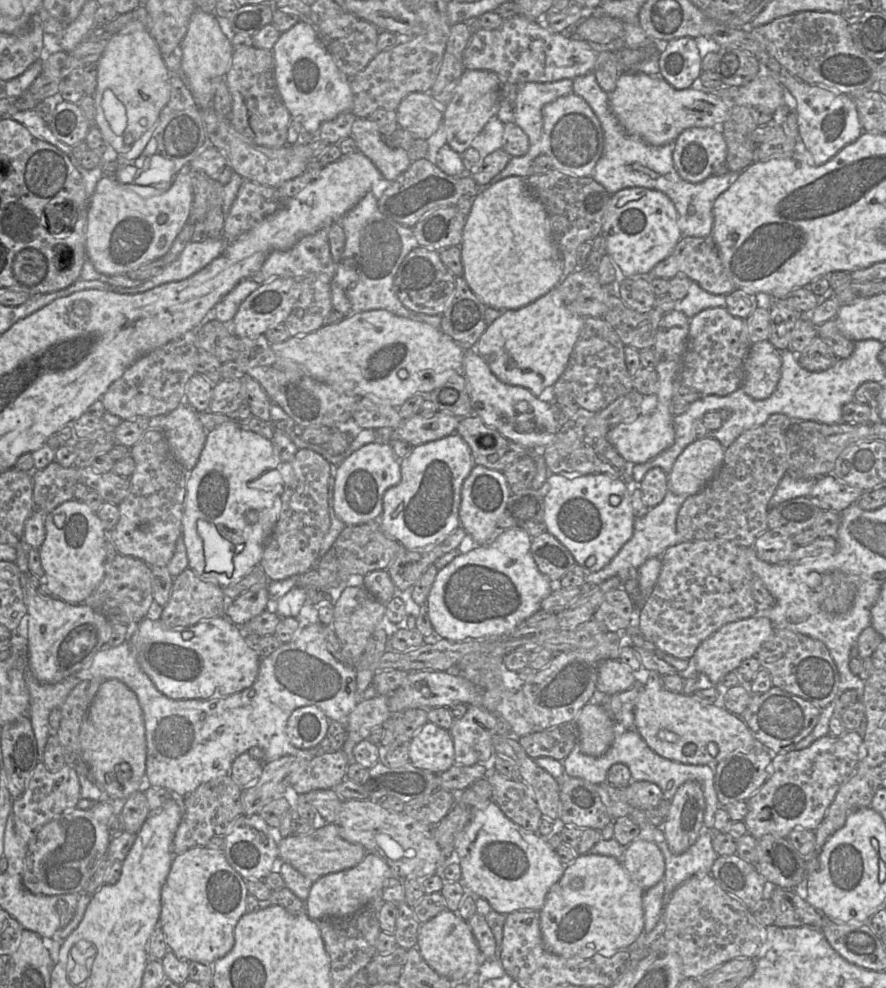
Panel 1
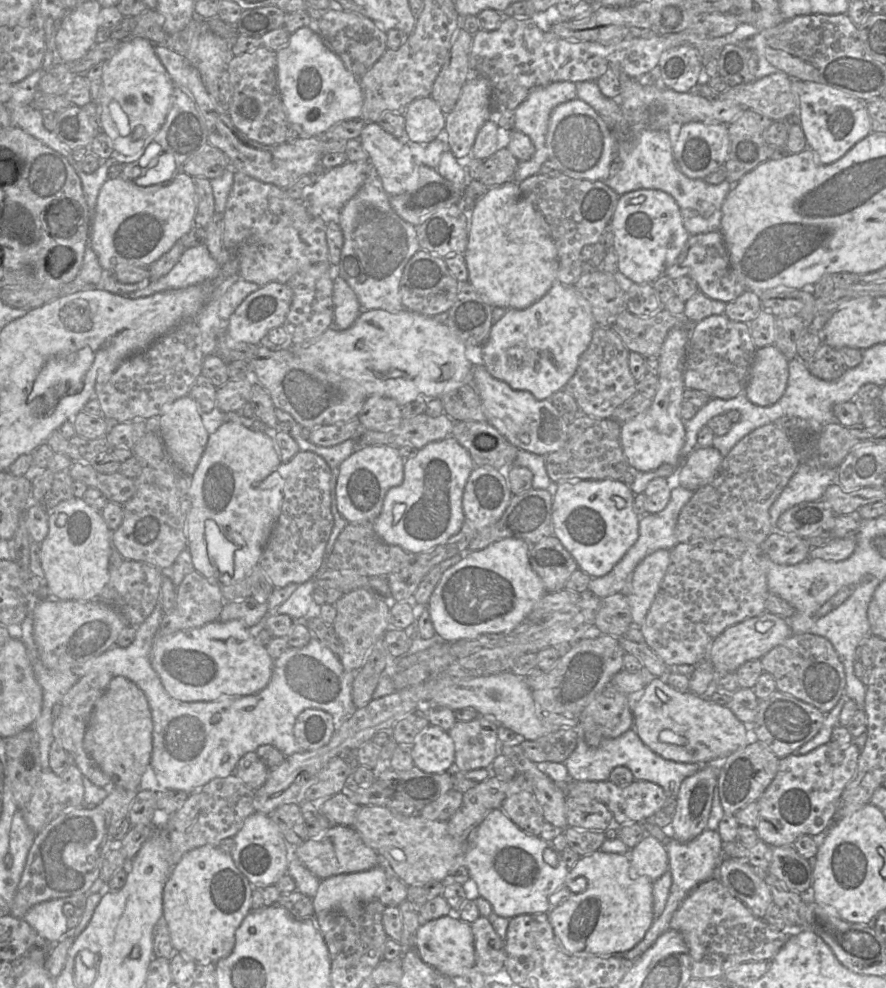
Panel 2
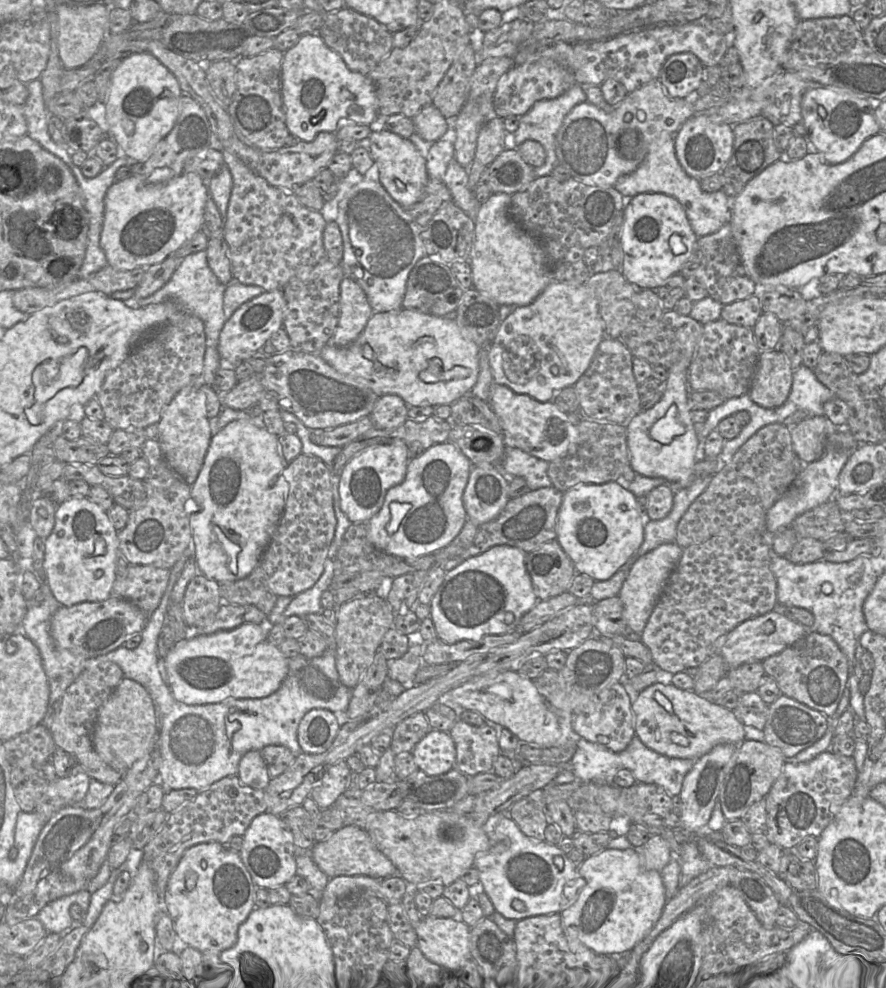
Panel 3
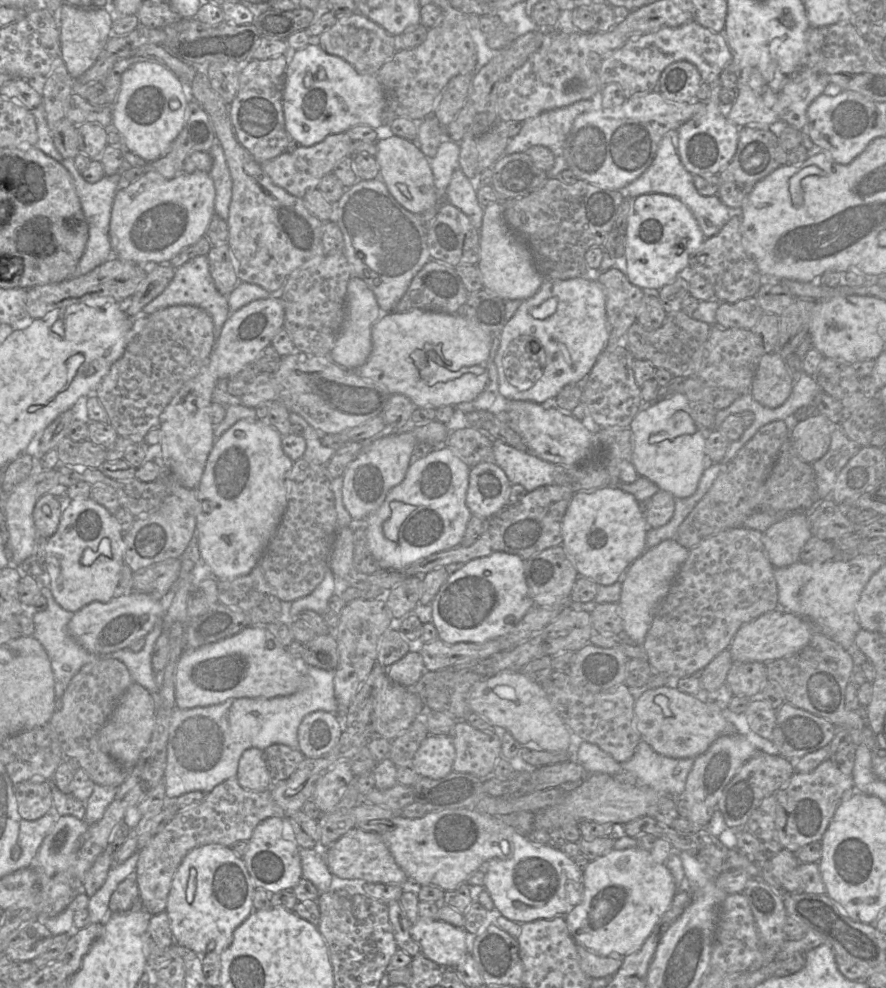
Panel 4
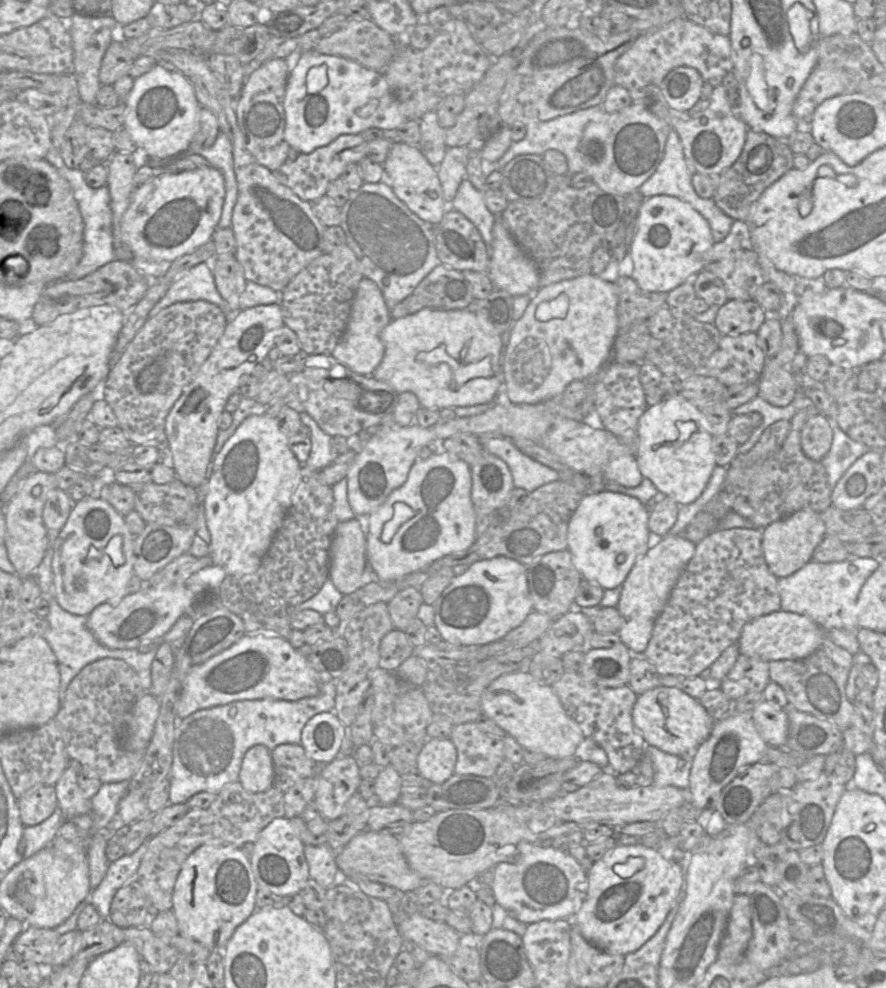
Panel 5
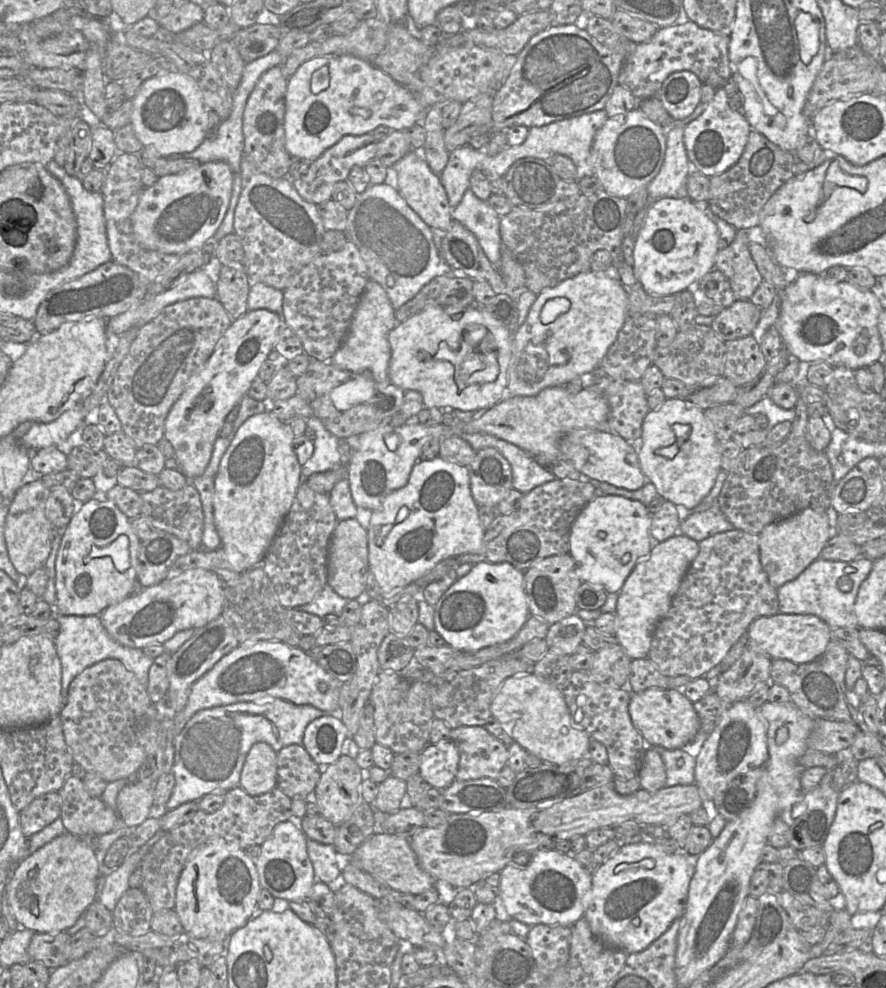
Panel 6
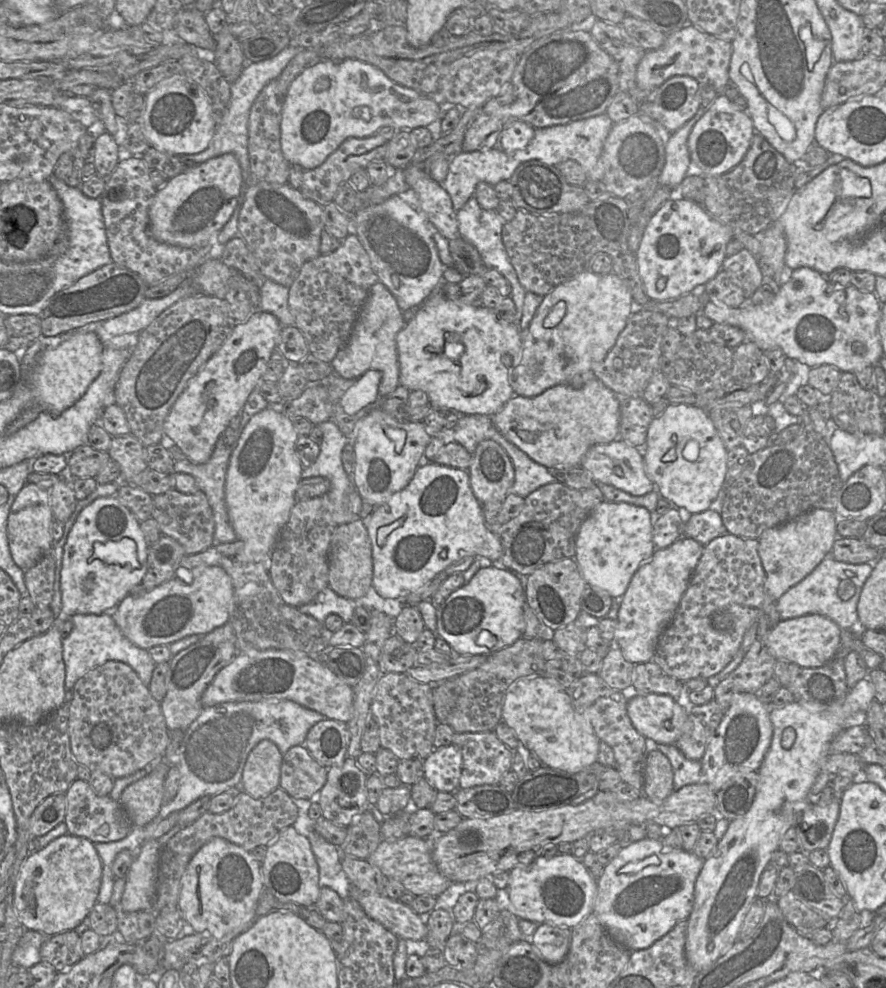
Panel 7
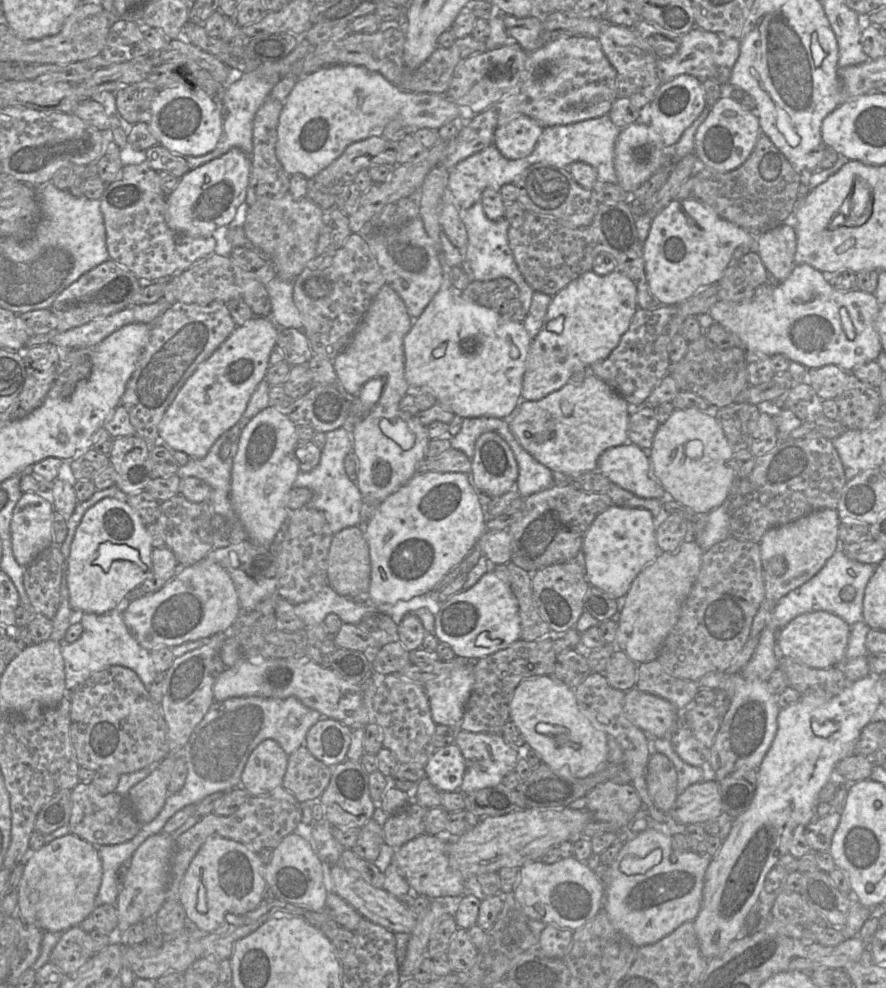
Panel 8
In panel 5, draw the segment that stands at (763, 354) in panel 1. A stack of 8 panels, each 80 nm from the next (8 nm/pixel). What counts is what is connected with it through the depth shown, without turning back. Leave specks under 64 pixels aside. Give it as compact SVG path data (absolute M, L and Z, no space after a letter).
M773 357L766 359L758 386L758 396L777 407L789 405L796 395L793 373L789 367L778 365Z

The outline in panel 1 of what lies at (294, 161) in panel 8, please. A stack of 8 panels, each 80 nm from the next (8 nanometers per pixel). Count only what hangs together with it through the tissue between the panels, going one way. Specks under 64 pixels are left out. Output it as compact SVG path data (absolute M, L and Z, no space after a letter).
M300 20L286 32L282 32L272 48L275 79L283 103L290 115L299 118L310 134L318 134L324 121L339 113L351 111L353 95L349 77L339 70L331 55L321 44L317 32Z

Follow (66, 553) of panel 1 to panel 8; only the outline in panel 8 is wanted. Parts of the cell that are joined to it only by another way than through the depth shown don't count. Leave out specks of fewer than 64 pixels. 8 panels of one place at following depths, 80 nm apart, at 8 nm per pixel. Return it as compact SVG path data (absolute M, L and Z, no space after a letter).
M106 497L97 502L84 513L70 547L67 586L72 608L94 614L104 614L115 609L131 590L140 587L150 576L152 551L151 537L146 525L127 501Z

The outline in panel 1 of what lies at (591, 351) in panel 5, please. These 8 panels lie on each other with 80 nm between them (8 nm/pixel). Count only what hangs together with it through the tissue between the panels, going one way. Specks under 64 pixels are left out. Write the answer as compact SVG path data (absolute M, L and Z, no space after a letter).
M555 287L525 307L503 311L499 318L488 325L475 344L475 351L500 381L505 384L524 387L539 397L546 388L553 388L555 382L564 372L583 327L584 318L571 312L565 306L560 291Z

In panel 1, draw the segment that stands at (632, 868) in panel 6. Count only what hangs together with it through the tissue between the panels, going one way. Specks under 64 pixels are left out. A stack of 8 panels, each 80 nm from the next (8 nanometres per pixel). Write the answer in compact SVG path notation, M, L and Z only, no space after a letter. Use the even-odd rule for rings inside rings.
M585 853L578 855L574 861L565 866L564 873L560 880L555 883L550 890L548 891L545 902L540 913L540 928L542 933L543 942L546 948L557 955L561 955L564 957L591 957L596 953L601 953L604 955L612 955L620 950L627 950L630 945L632 945L636 939L641 935L644 930L644 910L642 906L642 896L644 890L638 886L628 875L626 870L623 867L623 864L620 859L615 858L613 856L606 856L601 854L594 853ZM575 878L579 878L582 882L581 887L574 888L572 886L572 881Z

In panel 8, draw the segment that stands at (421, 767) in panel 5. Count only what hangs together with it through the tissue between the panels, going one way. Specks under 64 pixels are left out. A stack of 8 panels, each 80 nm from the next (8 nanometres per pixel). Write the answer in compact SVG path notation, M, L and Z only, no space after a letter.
M453 743L435 749L426 763L426 777L441 792L459 790L465 773L465 760L459 747Z

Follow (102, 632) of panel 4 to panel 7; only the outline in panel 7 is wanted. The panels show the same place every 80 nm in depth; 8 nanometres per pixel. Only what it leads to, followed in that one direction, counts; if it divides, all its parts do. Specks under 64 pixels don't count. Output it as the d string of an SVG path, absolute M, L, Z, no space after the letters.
M198 566L190 570L190 575L190 584L174 576L141 596L127 595L118 607L115 605L104 613L112 615L130 642L146 650L170 645L188 635L205 635L229 621L235 590L230 576L221 567Z

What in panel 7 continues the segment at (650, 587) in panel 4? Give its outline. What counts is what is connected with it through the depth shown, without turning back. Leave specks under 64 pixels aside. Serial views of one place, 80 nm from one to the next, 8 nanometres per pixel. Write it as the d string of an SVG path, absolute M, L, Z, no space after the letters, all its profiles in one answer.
M682 536L666 548L656 548L653 556L635 572L623 595L614 636L626 660L634 665L653 660L659 637L672 622L703 549L696 540Z

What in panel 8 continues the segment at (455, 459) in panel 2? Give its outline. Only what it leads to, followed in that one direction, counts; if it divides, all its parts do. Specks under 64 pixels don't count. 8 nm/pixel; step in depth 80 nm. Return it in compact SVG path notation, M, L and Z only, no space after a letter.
M424 472L415 473L415 475L397 491L389 495L383 500L377 508L373 518L366 524L365 539L369 545L370 560L371 560L371 579L368 590L370 600L375 604L394 604L400 600L408 601L416 596L421 596L431 591L443 577L456 565L458 565L469 552L469 550L478 544L483 556L491 561L491 563L500 565L511 562L512 555L512 538L507 530L488 531L486 529L485 516L482 512L478 491L472 485L472 480L469 474L461 472Z

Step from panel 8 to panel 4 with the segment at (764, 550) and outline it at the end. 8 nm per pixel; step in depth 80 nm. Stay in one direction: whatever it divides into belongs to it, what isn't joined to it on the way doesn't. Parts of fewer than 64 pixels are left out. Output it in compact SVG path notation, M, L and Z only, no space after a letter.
M805 511L790 513L770 526L763 533L763 544L773 567L782 568L798 562L804 545L812 536Z

